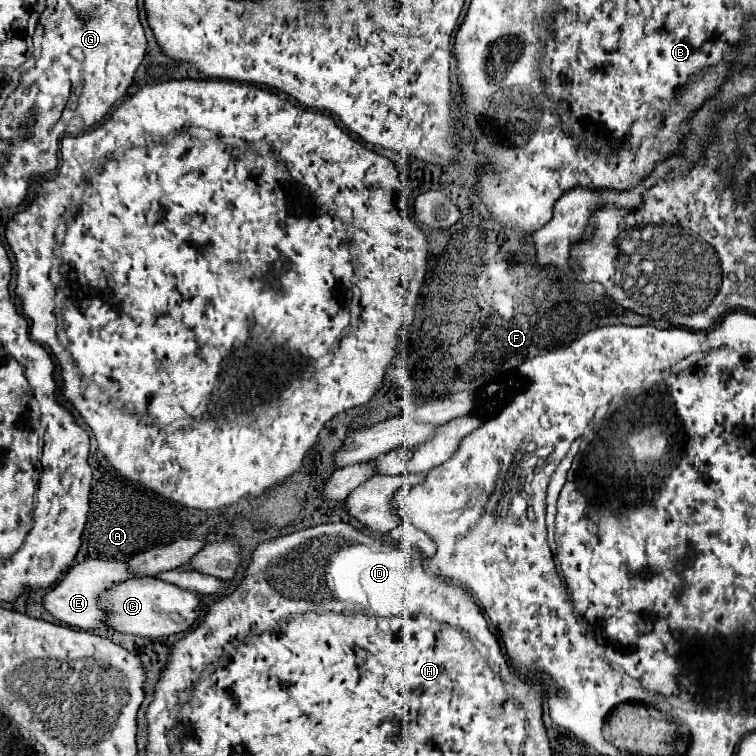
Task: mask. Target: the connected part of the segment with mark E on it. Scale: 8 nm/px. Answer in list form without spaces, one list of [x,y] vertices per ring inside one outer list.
[[[84,560],[80,564],[74,564],[70,572],[58,584],[46,594],[44,606],[46,610],[58,618],[60,622],[82,628],[82,630],[104,630],[106,626],[106,612],[100,606],[102,596],[114,588],[114,584],[126,582],[130,578],[136,578],[134,572],[126,566],[126,562],[108,562],[108,560]]]

